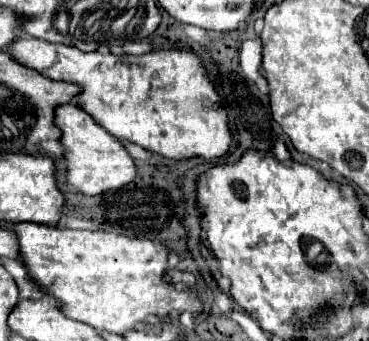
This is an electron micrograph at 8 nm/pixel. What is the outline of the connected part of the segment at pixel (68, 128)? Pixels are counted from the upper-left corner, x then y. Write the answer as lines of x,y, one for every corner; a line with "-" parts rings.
69,103
69,105
61,105
59,111
55,111
55,123
61,127
63,137
61,143
65,147
65,161
67,161
67,185
79,189
85,195
101,195
113,189
121,189
125,185
129,185
135,177
137,177
137,167
131,159
131,155
125,151
123,143
119,139
115,139
111,133
107,133
91,115
87,115
79,105

